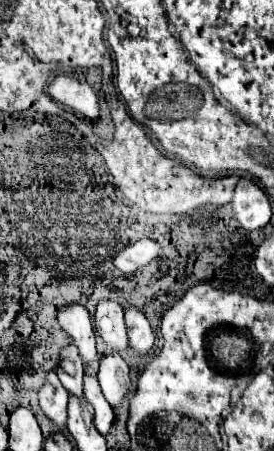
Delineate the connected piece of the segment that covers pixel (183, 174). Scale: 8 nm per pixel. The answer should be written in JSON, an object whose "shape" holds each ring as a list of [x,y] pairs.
{"shape":[[[118,126],[110,146],[94,146],[106,160],[114,184],[120,186],[122,194],[130,198],[136,206],[150,210],[154,214],[186,214],[188,210],[214,204],[224,206],[232,200],[234,188],[240,176],[232,174],[220,180],[208,180],[194,174],[190,168],[182,166],[176,160],[166,158],[150,142],[144,126]]]}

